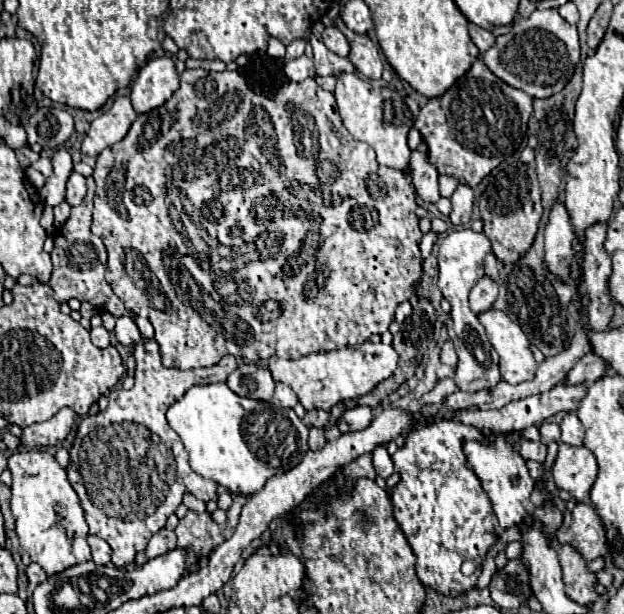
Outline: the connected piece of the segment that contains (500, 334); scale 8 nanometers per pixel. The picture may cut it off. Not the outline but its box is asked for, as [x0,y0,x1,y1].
[479,309,537,383]

